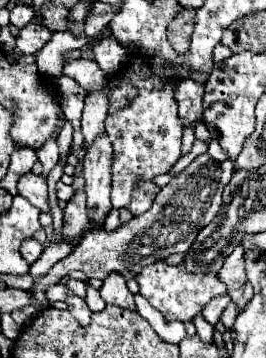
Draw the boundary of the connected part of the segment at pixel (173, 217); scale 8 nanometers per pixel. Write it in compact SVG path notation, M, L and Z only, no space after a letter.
M208 153L198 155L190 167L186 167L166 187L162 187L162 191L156 195L154 205L144 215L134 217L112 233L106 233L102 229L86 233L66 259L58 261L46 275L42 275L42 279L34 281L30 291L34 291L38 299L44 299L48 287L56 285L70 271L84 271L88 277L96 279L106 279L110 273L134 277L142 267L158 259L166 259L172 253L186 253L196 235L216 217L222 205L222 189L230 181L232 171L232 161L220 163L210 159Z

